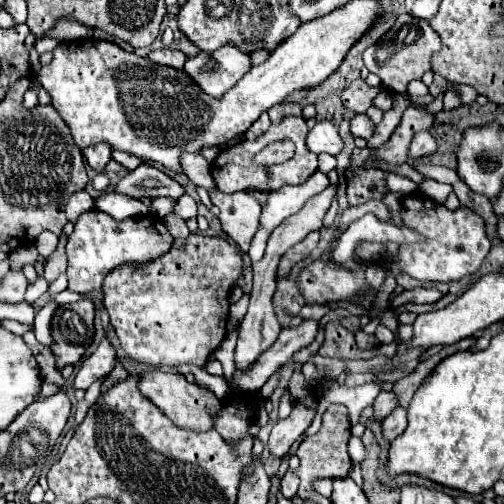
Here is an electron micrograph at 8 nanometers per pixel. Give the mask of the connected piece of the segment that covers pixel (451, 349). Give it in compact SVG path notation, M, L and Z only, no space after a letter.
M469 336L469 338L465 338L465 340L457 342L457 344L443 346L443 350L435 352L431 358L427 358L425 362L421 362L411 374L407 374L405 378L397 380L397 382L393 384L393 388L395 388L395 392L399 394L399 406L405 406L405 408L409 406L409 402L411 402L411 398L413 398L417 386L431 374L431 370L433 370L443 358L447 358L447 356L459 352L459 350L467 350L467 348L469 348L471 344L475 344L475 342L477 342L477 338L475 338L475 336Z

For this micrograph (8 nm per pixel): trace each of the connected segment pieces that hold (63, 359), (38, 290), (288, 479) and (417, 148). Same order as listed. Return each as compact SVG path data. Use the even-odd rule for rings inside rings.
M79 300L67 306L59 306L51 318L51 352L57 368L79 362L93 338L95 304L91 300Z
M38 277L37 280L29 284L25 292L25 302L33 304L48 289L48 283L44 277Z
M287 470L285 472L285 476L283 476L283 480L281 480L281 494L285 496L285 498L293 498L295 494L297 494L297 488L299 488L299 476L295 474L295 472L291 472L291 470Z
M419 130L415 136L413 136L413 142L411 142L411 148L409 148L409 158L421 158L425 154L431 154L437 150L437 142L435 138L431 136L429 130Z

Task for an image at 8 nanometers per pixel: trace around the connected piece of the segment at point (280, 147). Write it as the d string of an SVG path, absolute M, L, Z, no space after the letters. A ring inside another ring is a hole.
M283 140L283 142L275 142L275 144L267 146L267 148L263 148L263 150L257 154L255 160L257 160L259 164L280 164L285 162L287 158L291 158L293 152L295 152L293 142Z

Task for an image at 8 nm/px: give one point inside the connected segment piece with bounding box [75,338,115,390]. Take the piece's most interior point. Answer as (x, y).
(100, 363)

